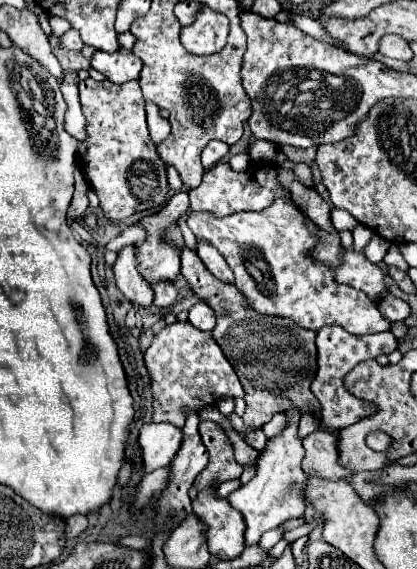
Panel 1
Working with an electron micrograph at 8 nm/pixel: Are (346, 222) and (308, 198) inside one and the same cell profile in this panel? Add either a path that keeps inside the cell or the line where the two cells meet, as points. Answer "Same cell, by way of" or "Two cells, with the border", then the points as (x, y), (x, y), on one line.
Two cells, with the border (332, 209), (330, 214), (330, 220), (332, 226), (337, 231)

